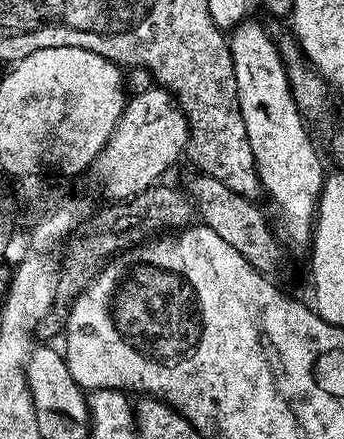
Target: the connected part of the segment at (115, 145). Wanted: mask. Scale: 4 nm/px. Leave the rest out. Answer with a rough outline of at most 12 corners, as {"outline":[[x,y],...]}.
{"outline":[[165,89],[125,103],[94,171],[107,199],[157,183],[187,147]]}

